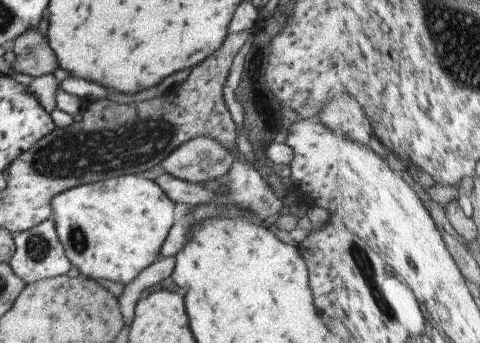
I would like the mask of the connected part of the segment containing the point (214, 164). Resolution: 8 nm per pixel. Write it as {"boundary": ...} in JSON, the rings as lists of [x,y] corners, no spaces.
{"boundary":[[[194,137],[169,153],[160,168],[174,179],[203,184],[226,175],[231,163],[227,147],[210,137]]]}

